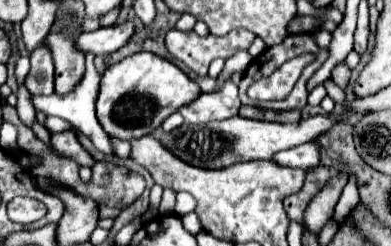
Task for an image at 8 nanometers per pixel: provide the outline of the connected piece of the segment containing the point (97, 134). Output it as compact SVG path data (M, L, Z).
M86 55L86 71L84 77L80 79L80 83L66 95L48 95L48 97L34 97L34 107L38 111L44 111L46 115L56 115L62 117L66 121L70 121L80 133L84 133L86 137L90 137L94 141L94 145L106 153L106 155L114 155L112 145L110 145L110 137L108 133L104 133L104 129L100 127L98 119L96 119L96 97L98 97L98 85L100 85L100 75L94 67L94 55Z

